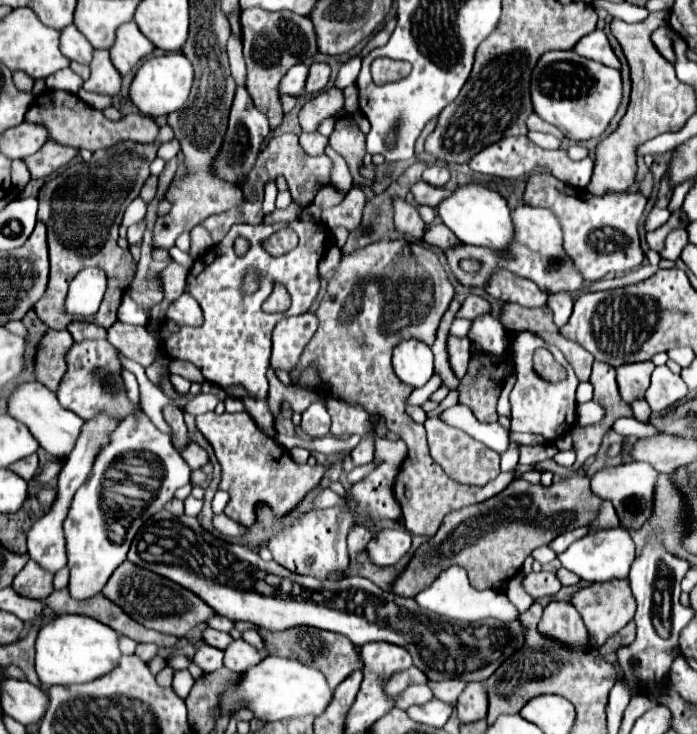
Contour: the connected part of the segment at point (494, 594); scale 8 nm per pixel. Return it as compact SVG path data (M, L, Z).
M451 566L451 568L443 570L429 588L425 588L423 592L419 592L415 596L415 600L423 610L429 610L429 612L435 612L439 616L459 620L459 622L477 622L483 618L499 618L503 622L513 622L519 616L517 608L511 604L511 600L507 598L505 592L475 590L467 582L465 568L461 568L461 566Z

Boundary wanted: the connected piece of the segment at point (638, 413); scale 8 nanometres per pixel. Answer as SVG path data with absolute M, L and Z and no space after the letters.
M637 400L637 402L633 402L633 416L635 416L635 420L639 420L639 422L647 422L649 418L651 418L651 408L649 408L649 404L645 402L645 400Z

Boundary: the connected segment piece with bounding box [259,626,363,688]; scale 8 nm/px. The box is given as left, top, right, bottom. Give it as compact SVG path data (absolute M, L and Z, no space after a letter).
M297 626L297 628L283 630L283 632L261 630L259 634L265 640L271 654L283 656L283 658L295 658L303 664L317 666L327 676L327 682L329 682L331 688L335 688L353 670L363 668L357 646L353 642L349 642L349 638L339 638L339 634L333 634L333 632L327 632L327 630L317 630L317 628L311 628L311 626Z

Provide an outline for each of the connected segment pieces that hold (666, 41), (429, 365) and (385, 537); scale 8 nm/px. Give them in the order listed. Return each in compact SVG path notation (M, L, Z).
M665 26L657 28L657 30L651 34L651 40L653 40L655 48L659 50L659 54L661 54L661 56L665 56L671 64L675 64L675 50L673 50L673 46L671 46L671 38L667 36Z
M419 340L401 342L393 350L393 368L401 382L417 390L433 376L433 352Z
M395 528L379 530L377 538L373 538L367 544L371 562L375 562L377 566L395 564L409 548L411 548L411 534L407 530L395 530Z

